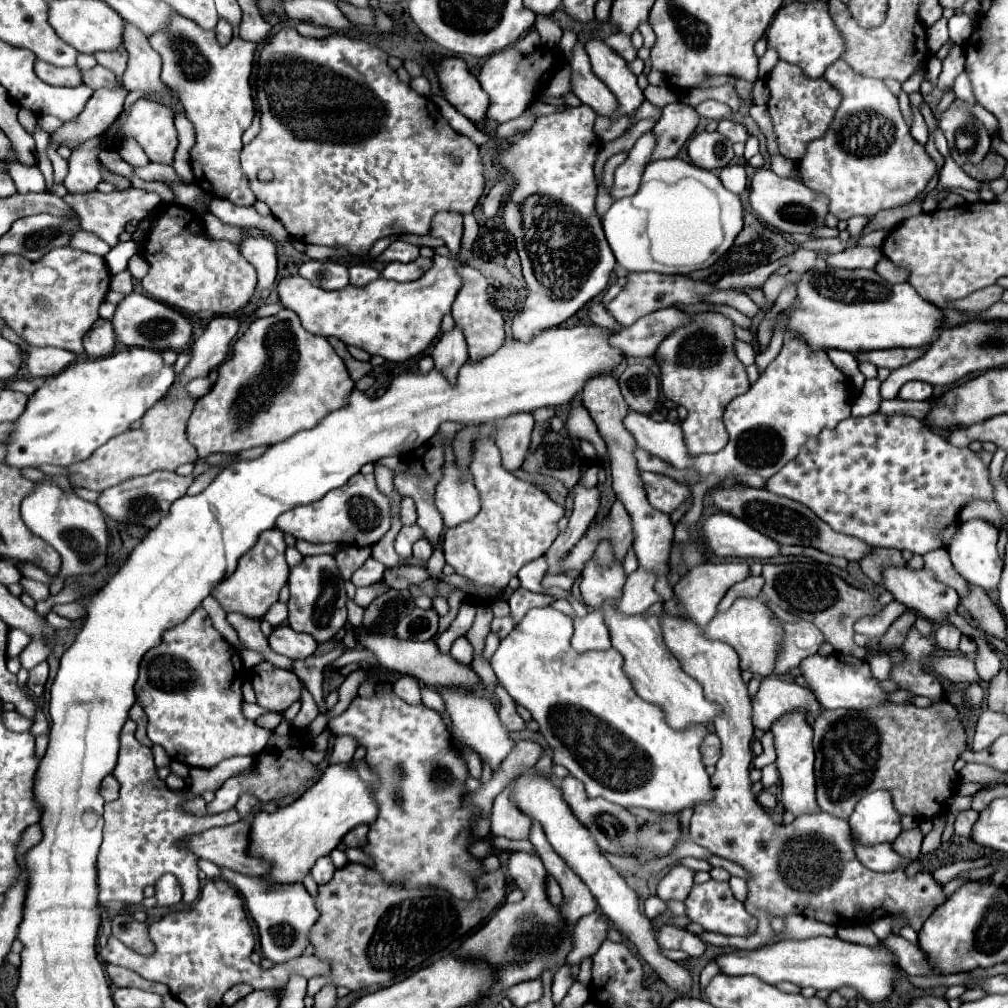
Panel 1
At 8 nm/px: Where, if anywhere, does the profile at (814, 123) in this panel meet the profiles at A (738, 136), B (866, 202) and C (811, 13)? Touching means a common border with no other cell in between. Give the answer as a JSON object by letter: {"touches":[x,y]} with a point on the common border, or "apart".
{"A":"apart","B":{"touches":[832,117]},"C":{"touches":[800,68]}}

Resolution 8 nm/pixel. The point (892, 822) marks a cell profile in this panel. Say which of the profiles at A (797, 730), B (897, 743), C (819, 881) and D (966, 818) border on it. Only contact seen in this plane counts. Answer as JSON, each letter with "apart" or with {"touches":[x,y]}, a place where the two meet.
{"A":"apart","B":{"touches":[877,790]},"C":{"touches":[850,826]},"D":"apart"}

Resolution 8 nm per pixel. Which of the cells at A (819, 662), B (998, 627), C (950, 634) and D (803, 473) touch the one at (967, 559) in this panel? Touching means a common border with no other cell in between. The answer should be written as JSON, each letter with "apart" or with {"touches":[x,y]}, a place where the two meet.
{"A":"apart","B":{"touches":[980,586]},"C":"apart","D":{"touches":[952,535]}}

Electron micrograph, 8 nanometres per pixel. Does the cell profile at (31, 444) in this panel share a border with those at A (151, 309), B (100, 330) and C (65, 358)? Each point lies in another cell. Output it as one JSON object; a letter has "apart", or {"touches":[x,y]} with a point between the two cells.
{"A":{"touches":[144,347]},"B":{"touches":[98,358]},"C":{"touches":[61,370]}}

